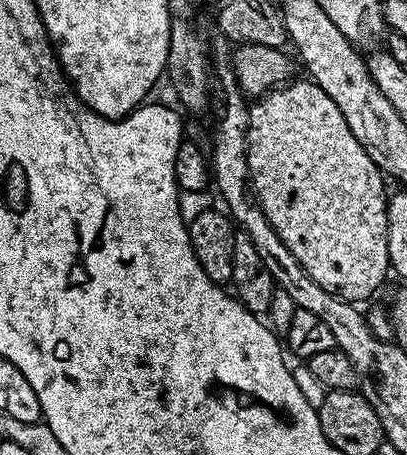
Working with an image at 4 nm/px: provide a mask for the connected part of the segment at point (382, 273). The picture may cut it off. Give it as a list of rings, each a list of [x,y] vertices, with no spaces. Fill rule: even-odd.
[[[312,80],[290,81],[270,90],[249,106],[249,130],[245,134],[249,149],[249,181],[261,202],[263,212],[279,232],[279,240],[291,248],[291,256],[327,292],[344,302],[361,304],[390,276],[388,254],[389,204],[381,169],[351,136],[343,112],[335,108],[335,100]]]

